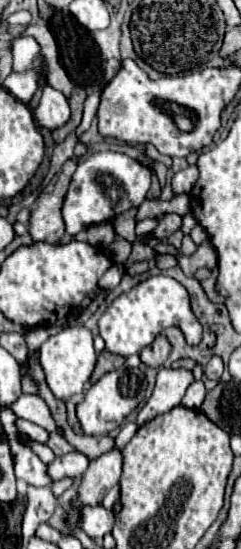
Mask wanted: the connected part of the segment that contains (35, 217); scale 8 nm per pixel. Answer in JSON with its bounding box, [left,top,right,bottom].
[29,160,77,244]

